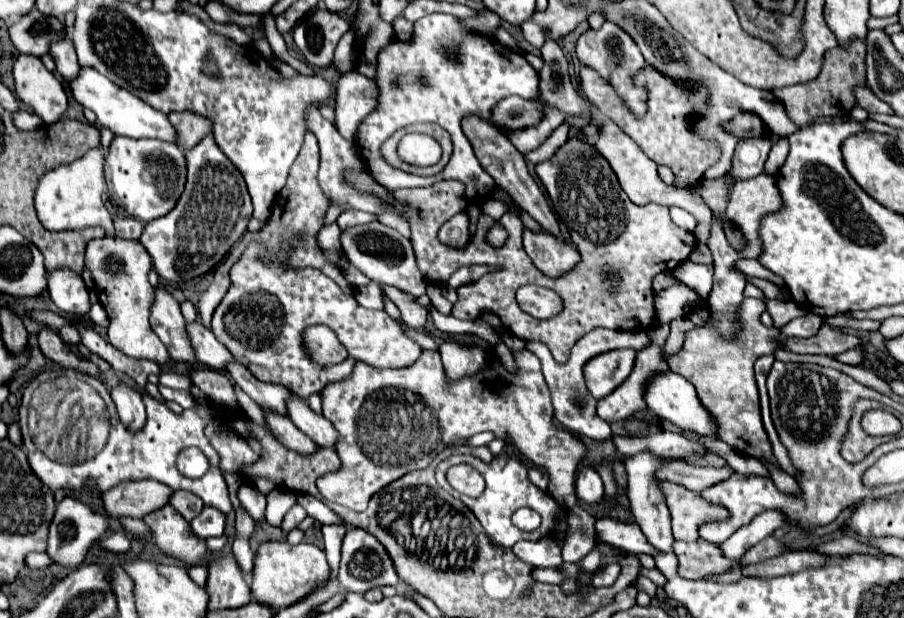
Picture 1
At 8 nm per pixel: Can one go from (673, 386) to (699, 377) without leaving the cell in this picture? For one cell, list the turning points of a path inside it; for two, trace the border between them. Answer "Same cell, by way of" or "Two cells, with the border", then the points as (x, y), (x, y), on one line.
Two cells, with the border (669, 370), (685, 377), (694, 385), (702, 405), (705, 405), (706, 409), (710, 410), (714, 417), (717, 417), (719, 428)

